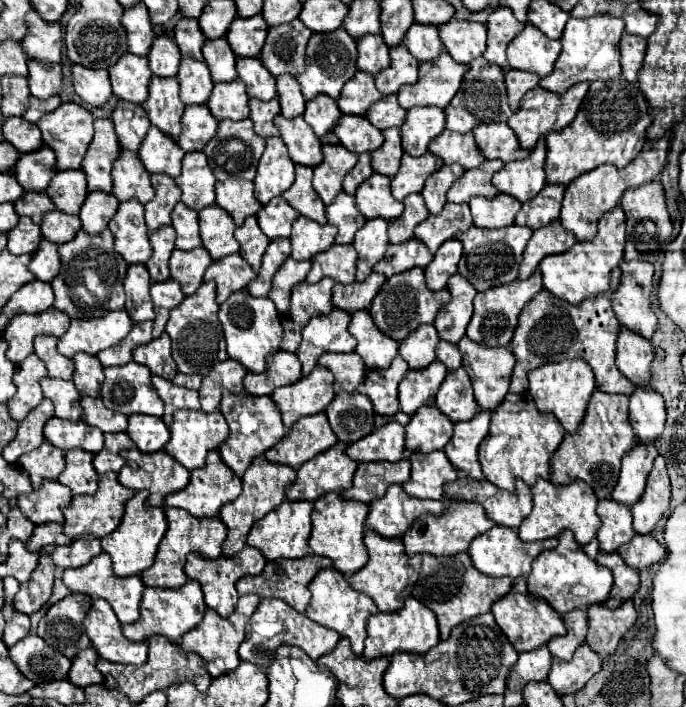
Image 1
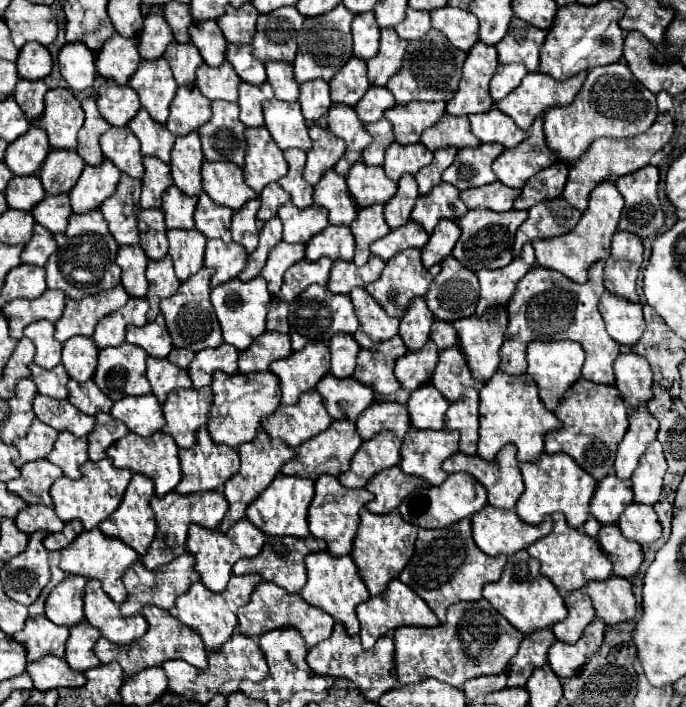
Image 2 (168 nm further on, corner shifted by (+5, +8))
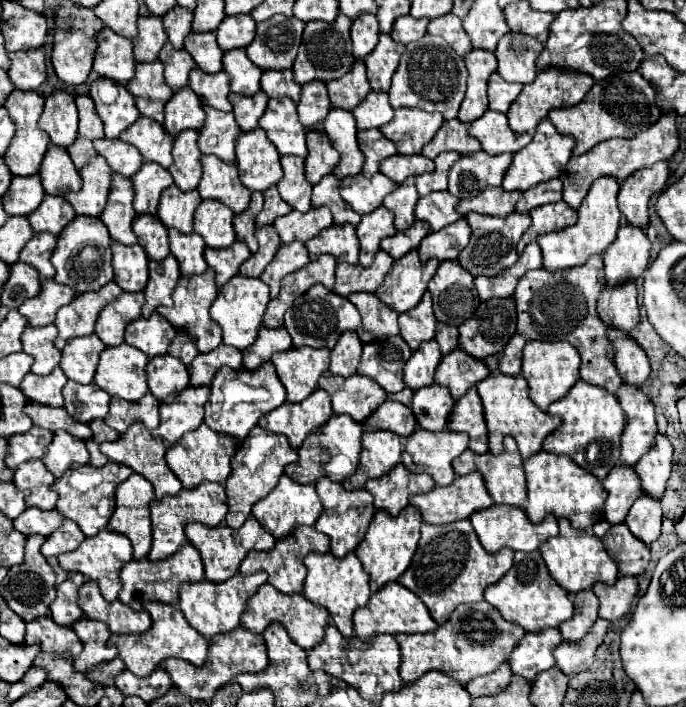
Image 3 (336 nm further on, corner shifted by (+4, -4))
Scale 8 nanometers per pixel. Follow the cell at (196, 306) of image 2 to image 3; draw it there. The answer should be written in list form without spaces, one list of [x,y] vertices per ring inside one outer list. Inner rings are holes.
[[[208,268],[200,276],[180,278],[180,282],[174,290],[174,296],[172,296],[174,308],[158,308],[158,314],[164,316],[176,330],[192,336],[198,352],[206,354],[206,352],[212,352],[214,348],[218,348],[222,344],[222,328],[208,314],[208,308],[212,306],[216,296],[218,296],[218,290],[216,290],[216,282],[214,282],[214,272],[212,272],[212,268]]]

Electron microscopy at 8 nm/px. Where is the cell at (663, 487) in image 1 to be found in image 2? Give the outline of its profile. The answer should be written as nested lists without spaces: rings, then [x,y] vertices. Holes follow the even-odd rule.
[[[653,440],[647,450],[643,452],[637,470],[633,472],[633,492],[637,504],[655,504],[661,496],[663,476],[667,470],[667,462],[661,450],[659,440]]]

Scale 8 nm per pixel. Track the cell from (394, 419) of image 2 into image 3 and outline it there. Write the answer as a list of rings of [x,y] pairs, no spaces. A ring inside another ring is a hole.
[[[386,400],[378,410],[372,412],[372,416],[368,416],[368,420],[362,424],[362,430],[364,432],[366,430],[372,430],[372,432],[388,430],[388,432],[394,432],[406,438],[416,430],[416,420],[408,406]]]

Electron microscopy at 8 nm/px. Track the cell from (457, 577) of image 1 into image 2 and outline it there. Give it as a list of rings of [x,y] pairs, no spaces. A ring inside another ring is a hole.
[[[465,518],[447,528],[419,528],[415,554],[399,574],[399,580],[413,588],[443,622],[445,612],[451,604],[461,600],[479,600],[483,586],[501,578],[505,562],[507,556],[487,556],[479,552],[471,536],[471,518]]]

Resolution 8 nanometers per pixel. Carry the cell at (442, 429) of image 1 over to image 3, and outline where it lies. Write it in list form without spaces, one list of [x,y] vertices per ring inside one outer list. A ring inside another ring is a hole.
[[[432,384],[428,388],[420,388],[418,392],[414,392],[412,412],[416,416],[418,426],[424,430],[430,430],[430,432],[446,430],[446,422],[450,418],[452,406],[454,406],[454,400],[448,388]]]

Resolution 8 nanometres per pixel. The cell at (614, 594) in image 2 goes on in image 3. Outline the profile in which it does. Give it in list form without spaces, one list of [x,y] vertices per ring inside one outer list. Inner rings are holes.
[[[632,576],[618,578],[616,584],[612,584],[612,586],[596,582],[592,586],[592,592],[596,594],[596,598],[600,602],[598,616],[608,622],[618,622],[630,612],[632,598],[638,592],[638,582]]]

